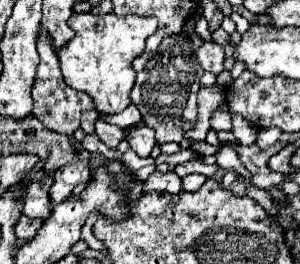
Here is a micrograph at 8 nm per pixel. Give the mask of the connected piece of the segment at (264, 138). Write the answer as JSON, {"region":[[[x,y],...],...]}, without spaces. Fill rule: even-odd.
{"region":[[[266,128],[266,130],[260,130],[258,132],[258,144],[260,148],[266,148],[266,146],[272,146],[278,138],[280,138],[280,130],[278,128]]]}

